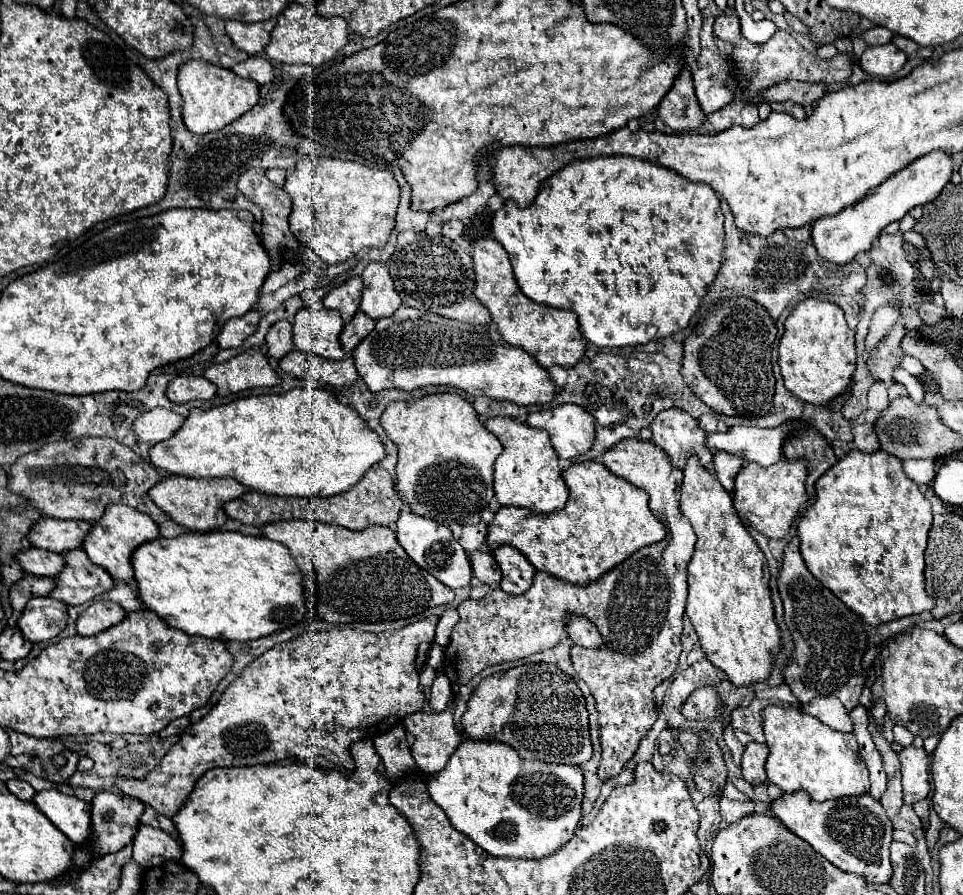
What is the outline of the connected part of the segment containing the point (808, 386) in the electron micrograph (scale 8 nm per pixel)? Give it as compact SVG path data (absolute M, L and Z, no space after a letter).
M815 298L799 302L785 320L785 330L779 340L779 366L781 366L781 376L785 380L785 388L805 404L825 406L841 392L845 392L855 372L855 340L853 340L853 330L845 322L843 310L833 302L823 302Z

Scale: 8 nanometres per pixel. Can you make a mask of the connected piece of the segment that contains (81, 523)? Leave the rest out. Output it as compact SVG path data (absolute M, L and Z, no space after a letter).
M41 518L29 530L29 542L35 548L45 548L49 552L67 552L79 548L91 524L85 520L53 520Z

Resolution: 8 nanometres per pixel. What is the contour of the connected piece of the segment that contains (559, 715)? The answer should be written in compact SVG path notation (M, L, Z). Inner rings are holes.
M527 664L483 678L467 702L461 724L469 740L509 744L523 760L581 766L593 752L587 716L585 698L567 674L551 664Z

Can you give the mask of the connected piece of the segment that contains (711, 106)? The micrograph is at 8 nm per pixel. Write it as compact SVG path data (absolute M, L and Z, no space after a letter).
M713 16L703 20L701 54L697 58L699 70L693 74L695 96L703 114L711 114L729 104L733 100L733 92L737 90L737 82L729 62L719 54L715 46L715 36L711 32L713 20Z

